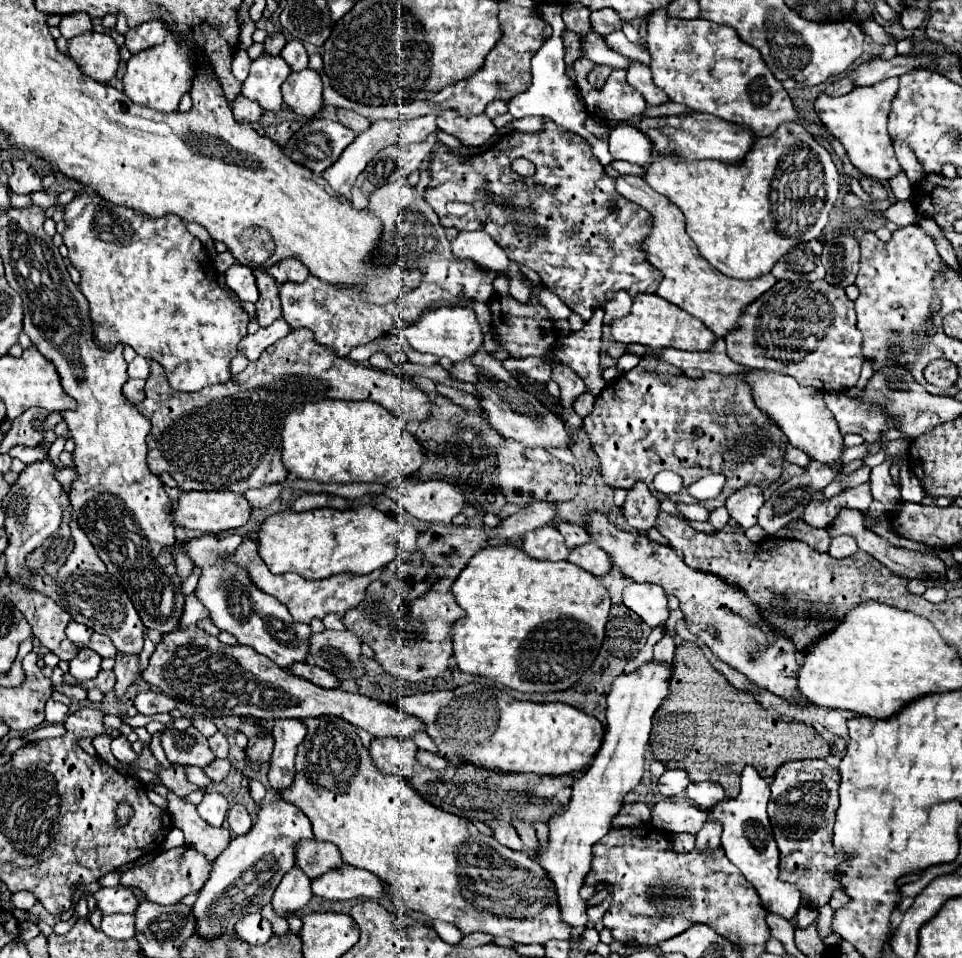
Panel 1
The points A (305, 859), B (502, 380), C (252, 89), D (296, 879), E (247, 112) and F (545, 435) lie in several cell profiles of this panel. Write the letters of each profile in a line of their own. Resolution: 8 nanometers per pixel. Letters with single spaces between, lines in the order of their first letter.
A
B F
C
D
E

